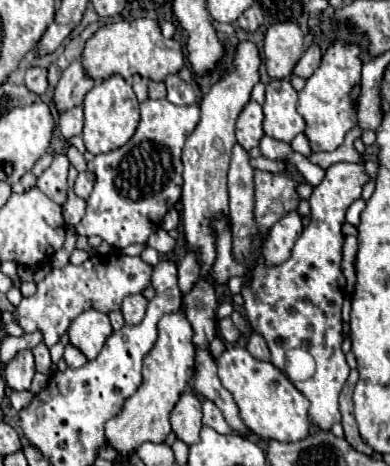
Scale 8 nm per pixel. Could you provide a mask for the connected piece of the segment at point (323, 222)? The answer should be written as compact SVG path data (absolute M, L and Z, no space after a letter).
M336 163L326 169L324 179L314 188L310 198L310 224L302 231L298 241L294 243L292 255L286 259L284 265L278 267L266 267L264 259L258 257L256 271L250 271L252 283L242 289L244 297L244 309L246 309L246 319L252 327L252 331L260 333L268 349L272 353L270 363L278 369L284 369L286 363L286 353L294 347L310 351L310 355L316 361L316 373L306 379L294 383L294 387L304 393L310 401L310 421L312 425L318 425L322 429L330 429L334 423L340 423L340 411L338 411L338 395L342 391L344 381L348 379L350 367L346 365L346 357L340 349L342 345L342 301L344 301L344 285L346 277L340 269L342 261L342 245L344 245L344 233L342 233L342 223L346 209L350 203L360 199L362 185L368 181L368 173L362 163Z

